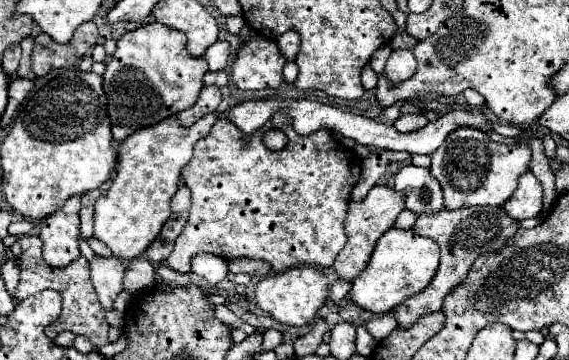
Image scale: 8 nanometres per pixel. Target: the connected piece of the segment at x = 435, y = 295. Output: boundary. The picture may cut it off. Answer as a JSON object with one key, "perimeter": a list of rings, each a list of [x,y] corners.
{"perimeter":[[[462,207],[462,209],[440,209],[438,213],[422,213],[414,225],[414,231],[432,237],[442,251],[440,267],[432,283],[418,295],[410,297],[406,303],[398,305],[394,309],[394,317],[398,321],[398,329],[410,329],[422,315],[440,311],[442,299],[458,285],[464,281],[470,265],[484,253],[498,251],[516,231],[518,231],[518,221],[508,217],[502,207]]]}

